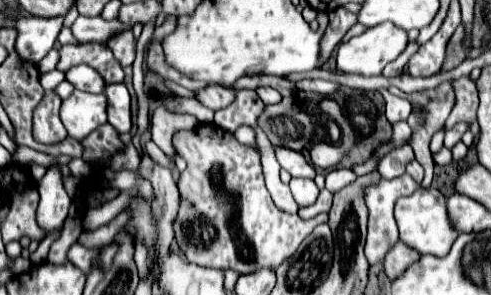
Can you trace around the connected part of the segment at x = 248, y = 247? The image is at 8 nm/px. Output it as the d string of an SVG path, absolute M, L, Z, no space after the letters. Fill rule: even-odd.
M200 125L194 131L180 131L174 135L174 147L188 163L186 171L182 171L178 177L180 211L174 221L174 235L178 251L186 255L186 259L194 265L222 271L234 269L238 273L254 273L260 267L276 269L298 249L298 245L314 231L316 225L328 221L326 213L320 213L314 219L304 221L298 215L286 215L284 211L280 211L264 185L258 151L238 143L238 139L232 133L222 131L220 127Z

